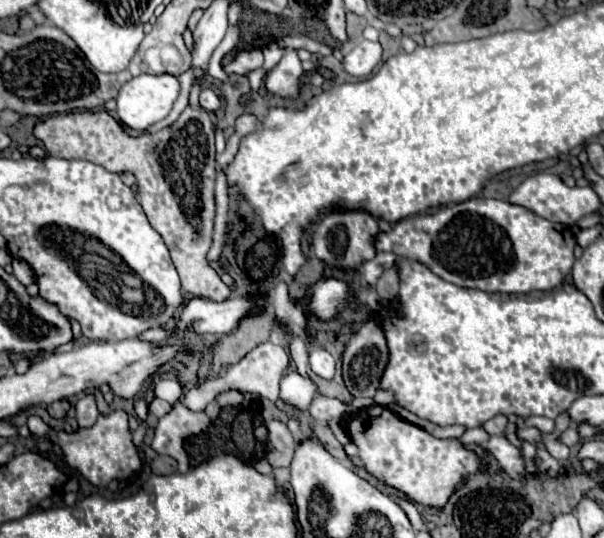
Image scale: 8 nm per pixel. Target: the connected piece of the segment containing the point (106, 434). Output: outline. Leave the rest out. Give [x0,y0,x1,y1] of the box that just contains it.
[51,411,141,487]

